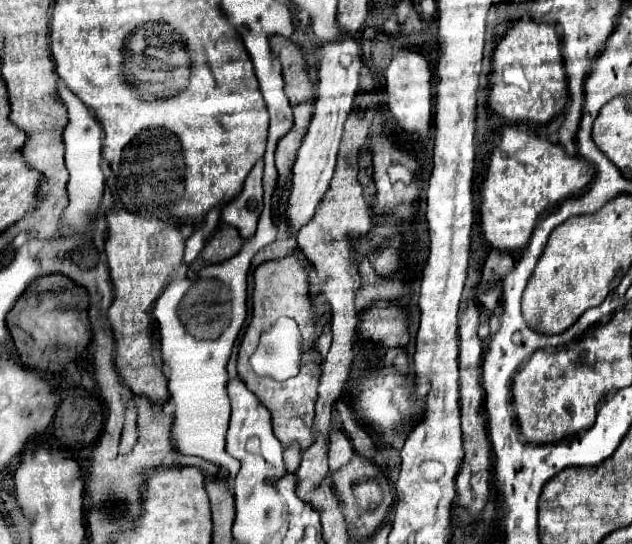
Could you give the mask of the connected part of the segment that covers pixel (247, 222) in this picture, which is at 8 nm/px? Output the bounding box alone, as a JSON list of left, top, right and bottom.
[221,161,263,239]

